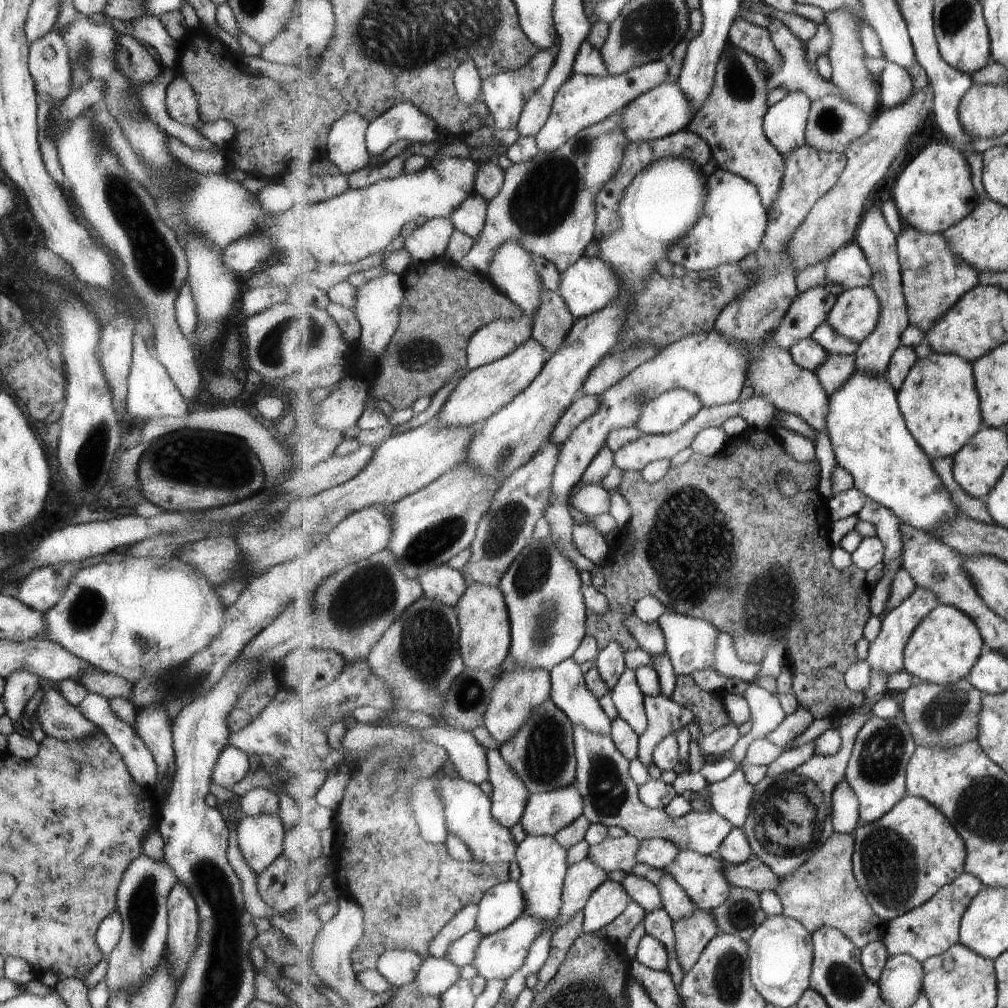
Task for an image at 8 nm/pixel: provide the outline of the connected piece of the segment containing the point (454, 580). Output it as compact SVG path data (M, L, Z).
M448 564L429 570L419 582L425 597L450 607L457 607L470 587L463 572Z

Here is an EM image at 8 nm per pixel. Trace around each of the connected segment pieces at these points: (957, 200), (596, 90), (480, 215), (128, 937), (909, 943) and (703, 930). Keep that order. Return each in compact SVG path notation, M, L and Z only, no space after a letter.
M946 142L931 144L912 160L906 160L895 178L893 203L903 226L927 234L943 234L960 223L982 203L972 179L972 168L957 146Z
M661 61L634 68L624 75L593 76L571 73L565 84L557 91L549 120L536 136L538 147L544 153L558 151L569 139L585 130L603 122L611 115L625 109L639 95L647 94L656 86L668 80L669 65Z
M475 192L468 196L468 199L457 207L449 217L454 227L473 238L479 238L484 231L489 202Z
M141 853L138 857L130 860L127 868L123 871L123 878L116 890L116 910L121 917L122 931L115 944L115 948L106 956L107 968L103 978L108 994L123 990L123 987L136 985L146 977L156 965L157 959L163 955L166 946L166 932L168 929L166 898L171 887L175 884L172 868L163 859L154 859Z
M963 873L951 884L944 886L925 904L890 920L882 940L886 944L890 956L909 955L922 963L928 958L943 954L949 948L954 947L960 942L963 915L983 887L985 885L972 873Z
M698 907L690 919L674 922L674 928L678 962L686 975L699 962L706 946L720 932L712 911L704 911Z

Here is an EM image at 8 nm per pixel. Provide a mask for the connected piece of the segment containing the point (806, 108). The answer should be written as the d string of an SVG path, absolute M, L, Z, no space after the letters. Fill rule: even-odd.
M802 92L787 94L769 107L764 118L765 136L781 156L787 157L806 145L811 107L812 100Z

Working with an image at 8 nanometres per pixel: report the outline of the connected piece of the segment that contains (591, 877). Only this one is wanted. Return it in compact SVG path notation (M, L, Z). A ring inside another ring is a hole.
M588 858L569 868L563 889L562 907L556 918L556 928L566 925L579 911L583 911L590 896L607 878L607 872Z

